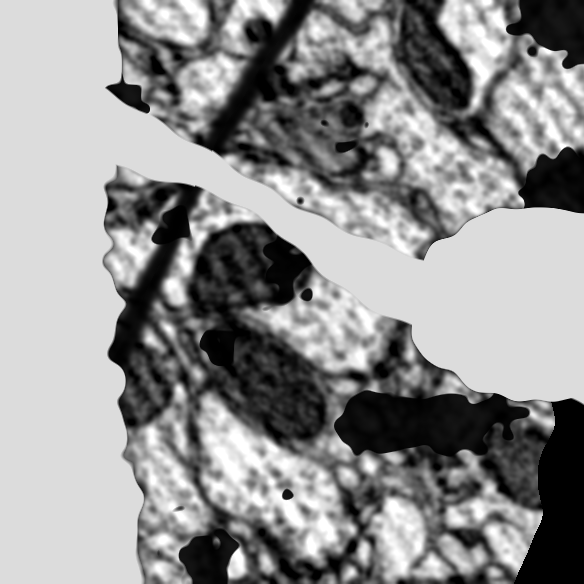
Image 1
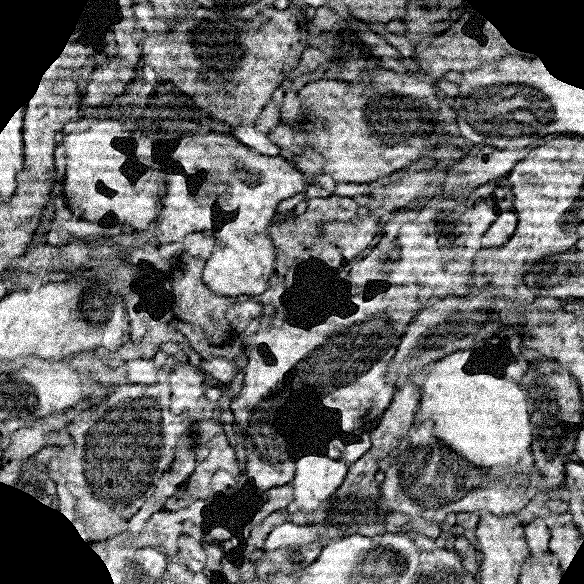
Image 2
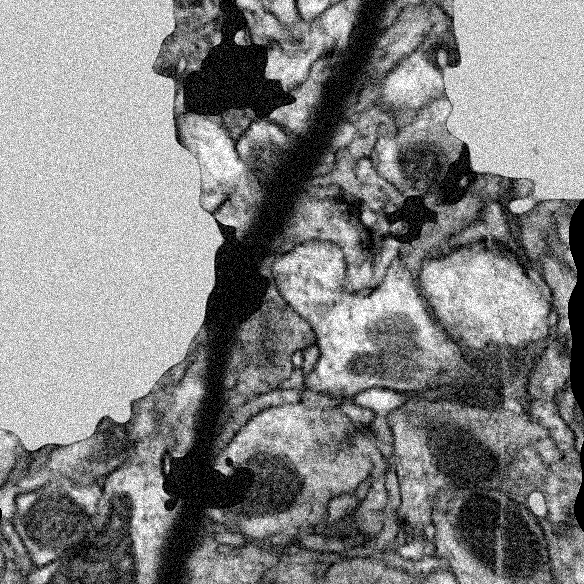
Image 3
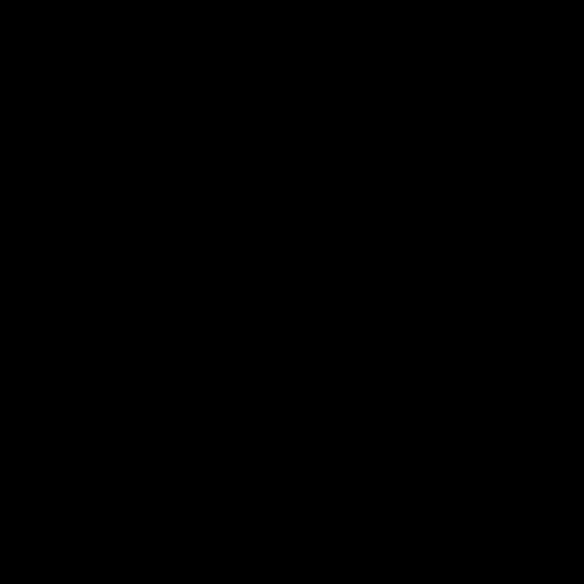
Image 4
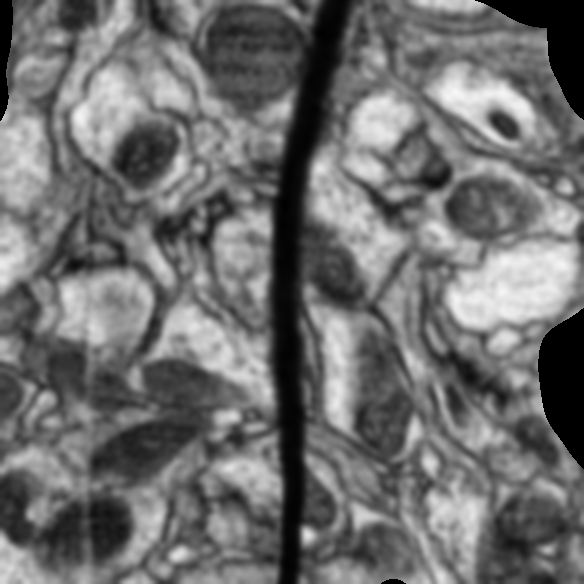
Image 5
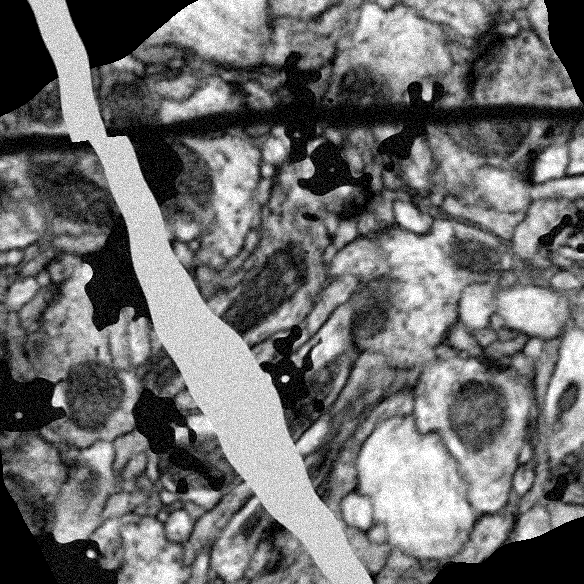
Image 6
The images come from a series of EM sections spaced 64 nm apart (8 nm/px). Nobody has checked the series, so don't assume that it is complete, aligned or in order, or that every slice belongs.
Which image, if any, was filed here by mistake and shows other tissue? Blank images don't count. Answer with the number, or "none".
1

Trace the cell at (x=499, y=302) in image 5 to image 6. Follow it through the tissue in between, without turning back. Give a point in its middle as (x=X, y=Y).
(x=419, y=497)

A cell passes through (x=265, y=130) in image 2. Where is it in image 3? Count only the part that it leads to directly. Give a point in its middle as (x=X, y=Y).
(x=381, y=435)

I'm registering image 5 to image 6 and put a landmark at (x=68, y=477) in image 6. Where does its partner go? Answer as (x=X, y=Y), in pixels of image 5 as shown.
(x=371, y=558)

